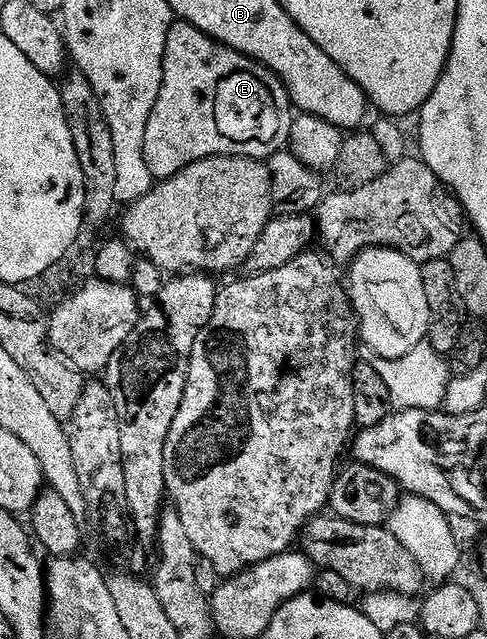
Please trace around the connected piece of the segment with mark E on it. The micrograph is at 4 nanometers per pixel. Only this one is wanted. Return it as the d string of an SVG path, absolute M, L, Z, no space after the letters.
M175 21L172 22L169 37L165 41L161 93L157 97L157 105L153 105L153 113L149 113L149 126L145 129L145 165L149 165L152 180L162 181L181 173L181 169L185 169L197 161L212 159L214 155L239 155L243 159L266 161L290 144L292 118L293 104L287 95L287 90L283 87L282 81L268 67L263 67L256 59L250 59L248 55L243 55L223 43L218 43L216 39L210 39L201 29L194 27L192 23Z

